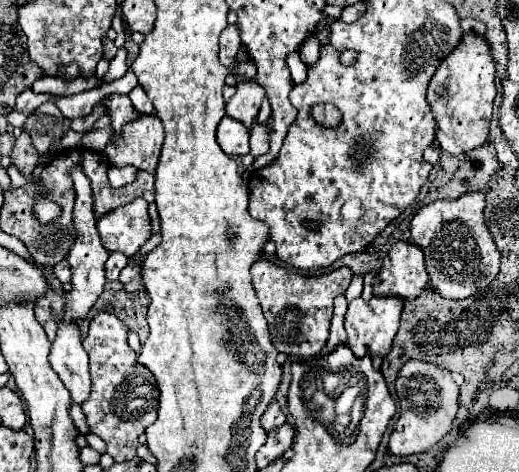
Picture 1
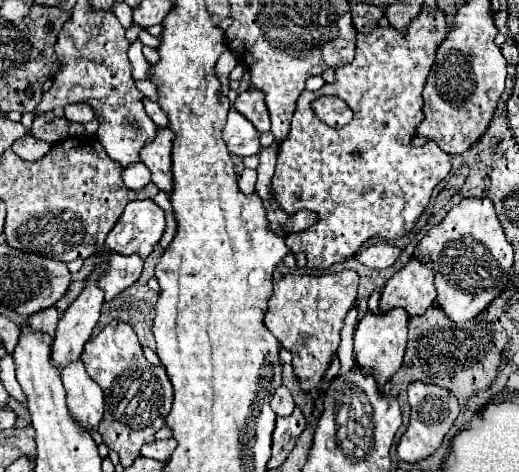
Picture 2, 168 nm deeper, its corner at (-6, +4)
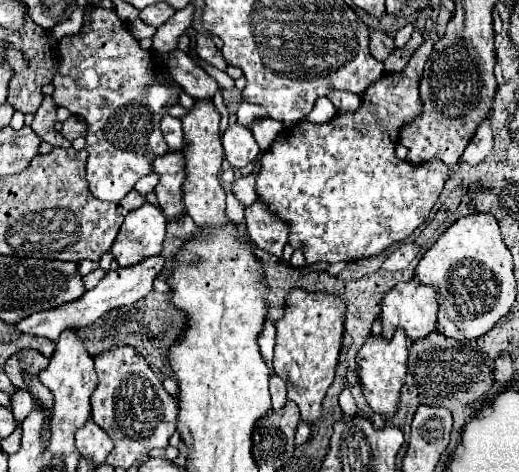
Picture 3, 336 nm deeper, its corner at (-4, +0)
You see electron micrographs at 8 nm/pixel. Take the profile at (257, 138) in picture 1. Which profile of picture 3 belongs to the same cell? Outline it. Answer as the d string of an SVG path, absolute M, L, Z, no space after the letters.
M256 199L256 203L246 209L244 225L250 241L258 249L282 259L282 247L288 243L286 227L282 227L282 223L278 223L278 219L274 219L270 211L262 207L260 199Z

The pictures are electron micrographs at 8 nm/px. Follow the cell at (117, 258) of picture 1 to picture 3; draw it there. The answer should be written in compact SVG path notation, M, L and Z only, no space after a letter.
M154 255L150 259L144 259L142 263L136 263L132 267L118 267L106 273L106 277L90 291L86 291L86 295L82 295L82 299L76 299L74 303L66 303L62 307L56 307L54 311L42 311L42 313L34 313L26 319L22 319L16 325L16 333L26 333L26 335L34 335L34 337L46 337L52 341L58 341L58 337L64 331L78 331L86 325L92 325L96 319L100 319L104 313L118 309L118 307L128 307L132 303L136 303L138 299L146 297L152 287L154 287L154 279L160 275L164 267L164 257L162 255Z

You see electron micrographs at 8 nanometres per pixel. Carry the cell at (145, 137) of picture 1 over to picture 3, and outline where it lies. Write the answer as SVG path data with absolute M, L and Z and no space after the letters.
M180 151L168 153L154 161L154 173L160 175L160 185L156 187L158 205L168 221L178 221L186 215L182 203L182 185L186 181L186 163Z

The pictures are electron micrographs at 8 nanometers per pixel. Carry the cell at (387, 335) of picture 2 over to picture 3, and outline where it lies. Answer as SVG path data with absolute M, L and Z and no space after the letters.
M402 331L394 333L394 339L386 341L384 337L370 335L368 341L362 345L356 363L358 363L358 377L362 383L364 397L374 413L380 413L386 421L390 421L398 411L400 401L400 389L406 381L406 361L408 361L408 345L410 341Z

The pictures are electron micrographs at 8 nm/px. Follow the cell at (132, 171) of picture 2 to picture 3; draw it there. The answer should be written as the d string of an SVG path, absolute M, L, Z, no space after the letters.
M150 173L150 175L142 177L142 179L136 183L136 189L138 189L142 195L146 195L146 193L152 193L152 191L156 189L156 185L158 185L158 177L156 177L156 173Z

